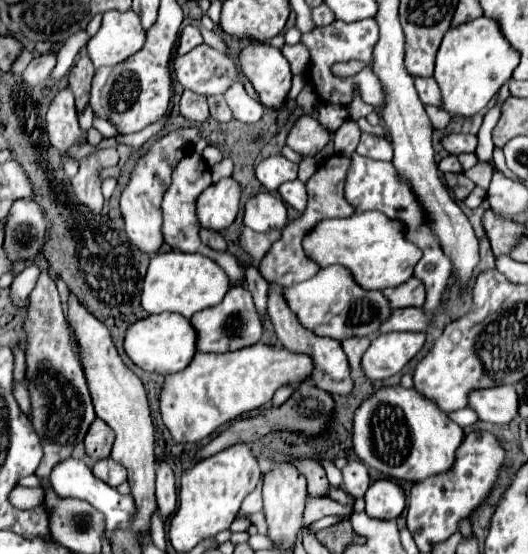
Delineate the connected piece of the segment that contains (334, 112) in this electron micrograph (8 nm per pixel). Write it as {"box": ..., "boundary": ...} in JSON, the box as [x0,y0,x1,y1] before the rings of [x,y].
{"box":[319,104,347,132],"boundary":[[[321,104],[321,108],[319,108],[319,122],[323,126],[327,126],[329,130],[335,132],[345,120],[347,120],[347,108],[345,106]]]}

